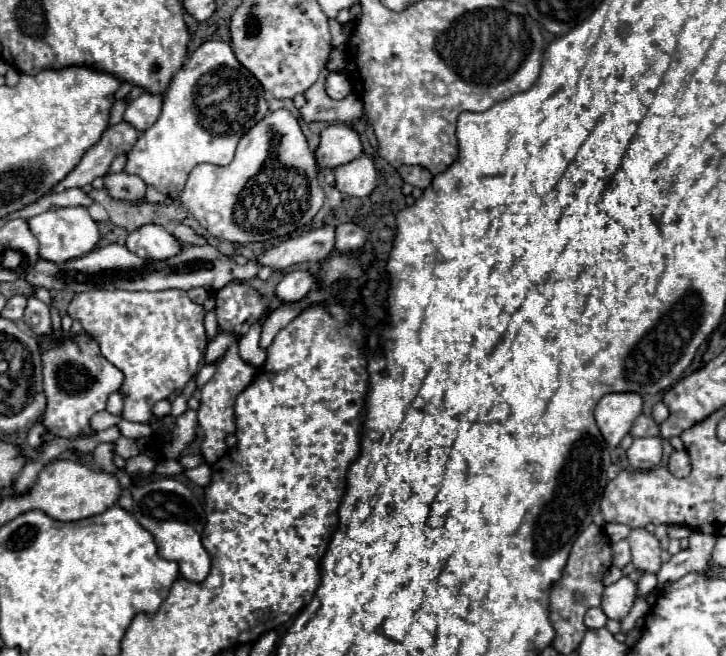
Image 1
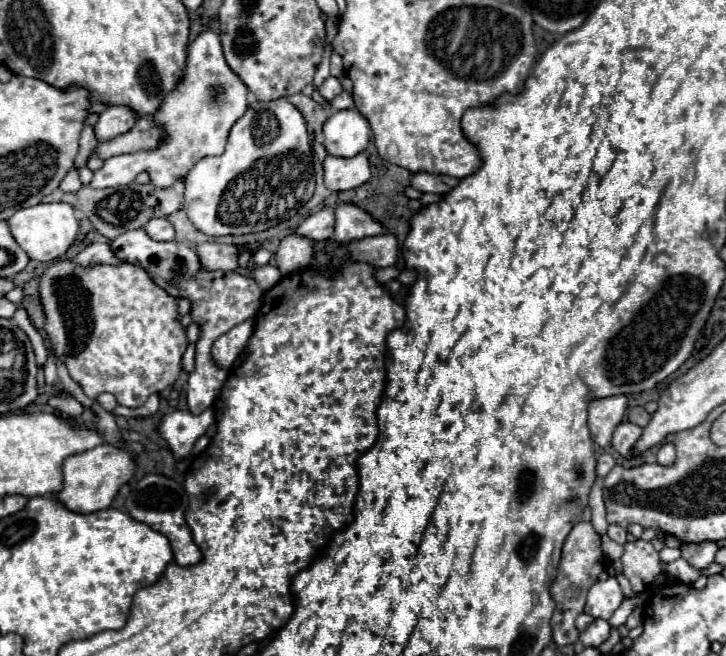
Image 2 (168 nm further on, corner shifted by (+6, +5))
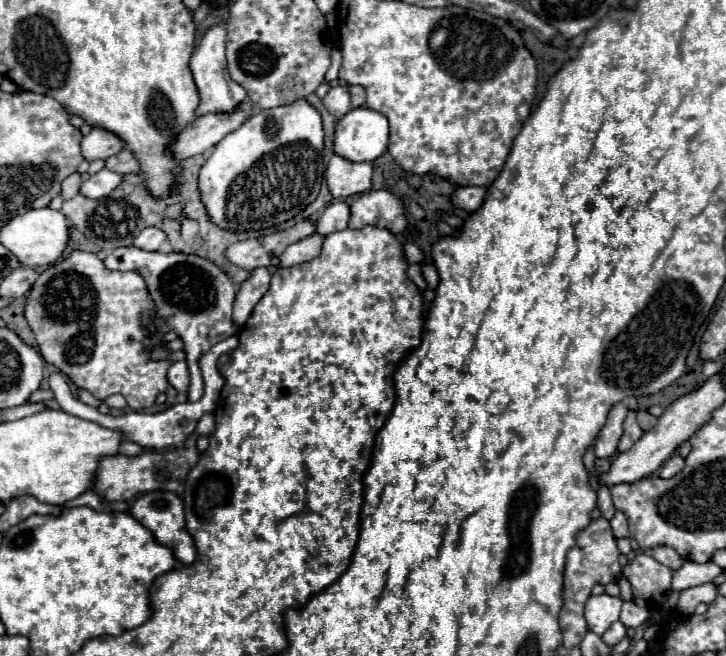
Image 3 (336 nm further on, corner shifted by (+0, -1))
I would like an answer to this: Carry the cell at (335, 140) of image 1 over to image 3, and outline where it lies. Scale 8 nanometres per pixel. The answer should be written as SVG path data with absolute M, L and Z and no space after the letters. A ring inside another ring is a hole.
M369 107L351 109L339 119L335 131L335 153L349 161L375 161L389 143L387 117Z

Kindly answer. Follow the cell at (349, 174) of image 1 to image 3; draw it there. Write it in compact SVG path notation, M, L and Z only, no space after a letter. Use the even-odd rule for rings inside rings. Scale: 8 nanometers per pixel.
M333 155L327 165L327 185L335 199L351 197L371 189L371 163L353 163L341 155Z

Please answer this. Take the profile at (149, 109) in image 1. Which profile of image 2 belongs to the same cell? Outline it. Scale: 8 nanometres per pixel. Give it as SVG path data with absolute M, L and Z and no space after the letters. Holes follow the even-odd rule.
M113 105L113 107L107 107L97 125L95 125L95 133L97 133L97 139L99 141L107 141L107 139L113 139L121 133L127 133L135 123L137 123L137 113L131 109L131 107L123 107L123 105Z

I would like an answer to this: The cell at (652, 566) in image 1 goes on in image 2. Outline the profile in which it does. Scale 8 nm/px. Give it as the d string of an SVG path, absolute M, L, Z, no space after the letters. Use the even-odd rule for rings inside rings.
M643 539L625 543L621 563L623 563L623 575L631 581L631 587L637 593L647 591L651 587L651 581L661 573L659 553L653 549L649 541Z

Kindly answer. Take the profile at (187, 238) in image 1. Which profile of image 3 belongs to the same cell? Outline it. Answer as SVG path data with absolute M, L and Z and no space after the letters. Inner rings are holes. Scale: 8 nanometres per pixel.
M147 227L143 229L135 239L133 239L133 245L137 249L143 249L143 251L157 251L163 243L167 241L165 233L157 227Z

